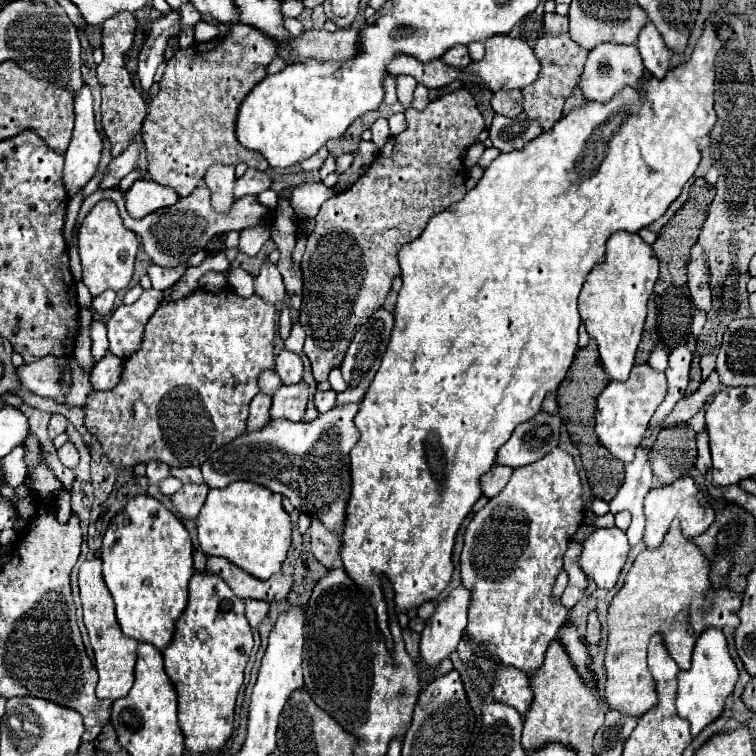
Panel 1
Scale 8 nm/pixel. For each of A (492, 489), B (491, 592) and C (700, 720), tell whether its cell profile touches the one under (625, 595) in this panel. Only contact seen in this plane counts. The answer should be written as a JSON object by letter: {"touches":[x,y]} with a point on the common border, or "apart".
{"A":"apart","B":"apart","C":{"touches":[694,645]}}

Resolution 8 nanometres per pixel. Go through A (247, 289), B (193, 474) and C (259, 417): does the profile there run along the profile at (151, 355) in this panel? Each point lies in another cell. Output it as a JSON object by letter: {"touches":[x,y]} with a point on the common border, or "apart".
{"A":{"touches":[239,295]},"B":{"touches":[186,466]},"C":{"touches":[248,411]}}

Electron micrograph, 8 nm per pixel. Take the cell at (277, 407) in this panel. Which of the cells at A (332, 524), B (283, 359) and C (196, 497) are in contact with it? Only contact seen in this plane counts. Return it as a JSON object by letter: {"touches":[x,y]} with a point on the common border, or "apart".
{"A":{"touches":[286,419]},"B":{"touches":[292,383]},"C":"apart"}

